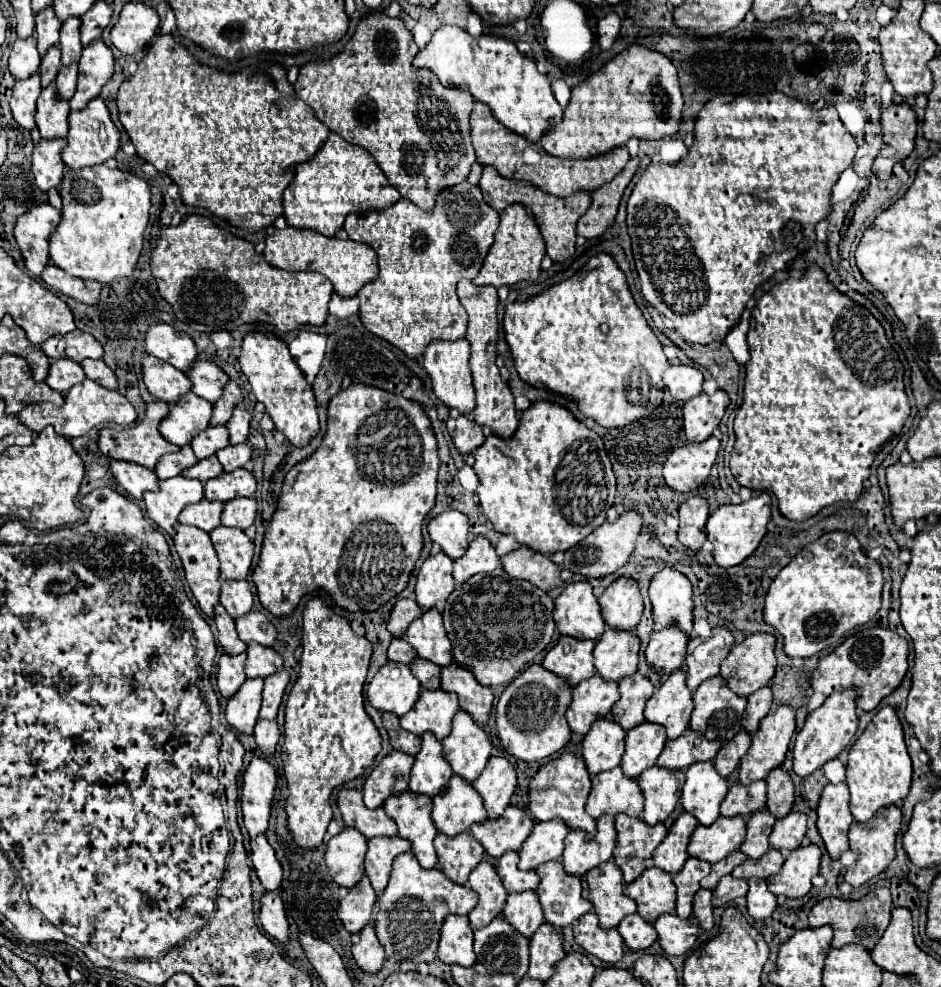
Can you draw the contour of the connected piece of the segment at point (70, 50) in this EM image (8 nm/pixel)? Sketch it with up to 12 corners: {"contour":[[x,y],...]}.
{"contour":[[80,18],[62,22],[62,64],[80,58]]}

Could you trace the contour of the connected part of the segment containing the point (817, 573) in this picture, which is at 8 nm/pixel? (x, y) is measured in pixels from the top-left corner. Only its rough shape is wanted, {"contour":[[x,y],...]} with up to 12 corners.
{"contour":[[830,532],[772,580],[764,622],[790,658],[880,610],[882,568]]}

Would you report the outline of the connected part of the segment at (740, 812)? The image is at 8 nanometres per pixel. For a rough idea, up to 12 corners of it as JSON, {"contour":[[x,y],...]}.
{"contour":[[766,782],[734,784],[722,816],[744,816],[766,806]]}

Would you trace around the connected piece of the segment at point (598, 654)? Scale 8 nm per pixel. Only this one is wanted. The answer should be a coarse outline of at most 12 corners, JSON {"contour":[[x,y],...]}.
{"contour":[[610,630],[594,646],[600,678],[620,682],[636,672],[640,640]]}

